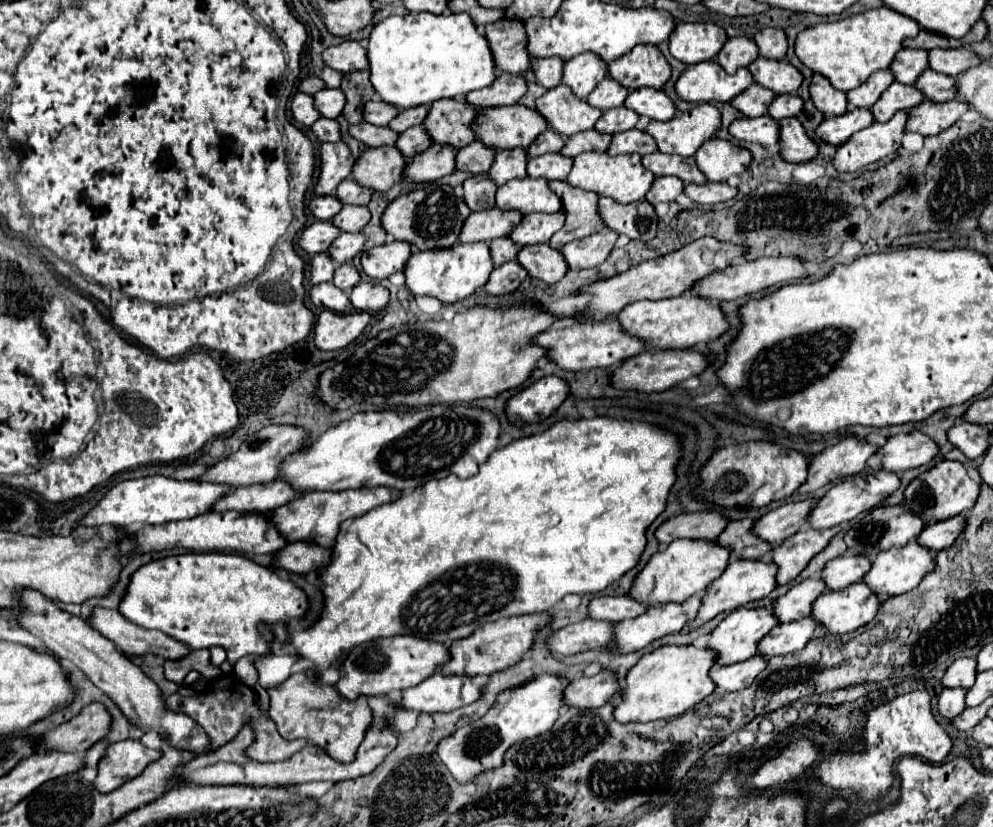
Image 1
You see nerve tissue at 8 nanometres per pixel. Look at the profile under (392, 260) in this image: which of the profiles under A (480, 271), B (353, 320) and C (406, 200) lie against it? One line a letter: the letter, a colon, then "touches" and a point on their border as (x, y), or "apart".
A: touches (407, 260)
B: apart
C: touches (403, 241)

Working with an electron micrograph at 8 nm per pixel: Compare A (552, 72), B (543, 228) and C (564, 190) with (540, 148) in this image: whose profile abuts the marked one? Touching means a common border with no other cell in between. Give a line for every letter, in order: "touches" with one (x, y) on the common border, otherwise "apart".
A: apart
B: apart
C: apart

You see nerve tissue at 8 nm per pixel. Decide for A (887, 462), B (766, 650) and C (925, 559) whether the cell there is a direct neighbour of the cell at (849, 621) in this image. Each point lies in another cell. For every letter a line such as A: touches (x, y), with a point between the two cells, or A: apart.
A: apart
B: touches (816, 621)
C: touches (871, 590)

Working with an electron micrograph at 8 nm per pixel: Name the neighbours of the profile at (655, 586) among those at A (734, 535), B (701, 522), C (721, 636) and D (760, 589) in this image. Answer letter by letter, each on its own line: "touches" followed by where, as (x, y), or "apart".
A: touches (724, 546)
B: touches (688, 539)
C: apart
D: touches (718, 576)

